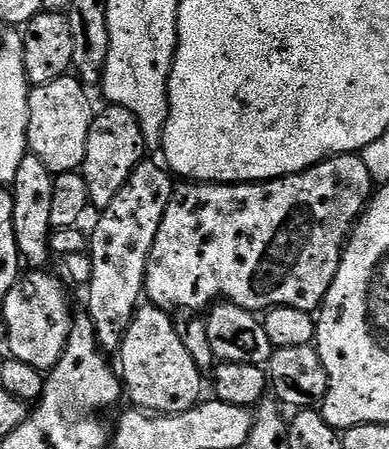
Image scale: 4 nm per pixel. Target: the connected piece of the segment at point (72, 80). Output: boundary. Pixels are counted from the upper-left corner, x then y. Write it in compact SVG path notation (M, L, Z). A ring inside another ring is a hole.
M76 76L51 80L51 84L30 89L27 120L29 148L35 157L41 158L54 176L80 171L83 164L87 148L87 132L91 132L95 113L95 106L89 103L88 93L90 94L90 91Z

